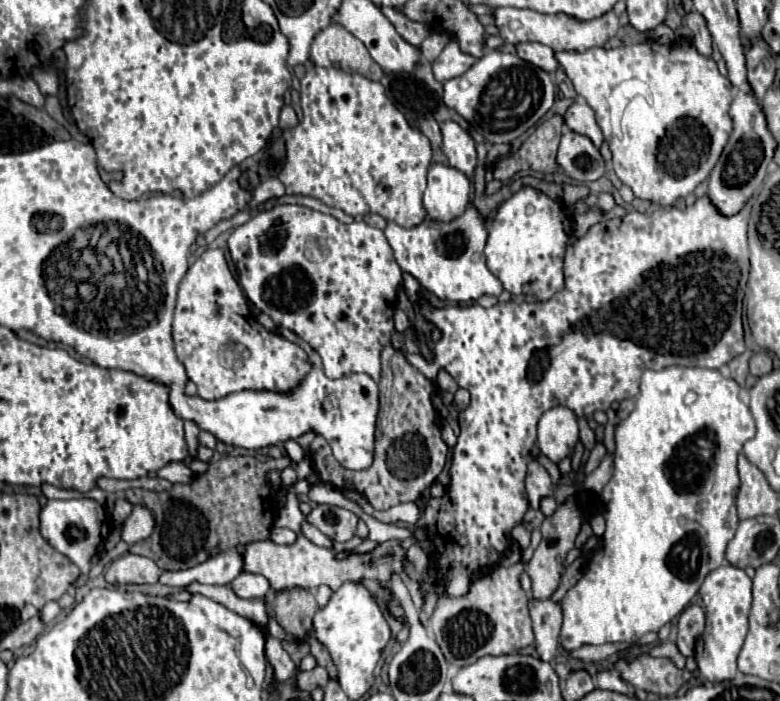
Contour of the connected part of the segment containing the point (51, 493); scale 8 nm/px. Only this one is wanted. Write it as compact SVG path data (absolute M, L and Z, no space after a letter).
M44 484L42 486L42 492L46 498L74 498L74 496L80 496L78 492L74 490L62 490L62 488L56 488L56 486L50 486L50 484Z

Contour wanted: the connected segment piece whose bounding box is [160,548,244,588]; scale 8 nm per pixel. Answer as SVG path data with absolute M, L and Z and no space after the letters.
M236 548L236 550L220 552L190 570L162 572L160 582L168 586L178 586L178 588L186 588L190 582L230 584L242 570L244 570L244 554L242 550Z

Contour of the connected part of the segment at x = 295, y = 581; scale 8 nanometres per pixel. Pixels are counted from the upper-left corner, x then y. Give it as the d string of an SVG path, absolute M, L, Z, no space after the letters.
M304 536L298 538L294 544L280 546L270 540L264 542L252 542L244 548L246 554L246 572L262 574L270 580L272 590L290 590L290 586L306 586L308 590L316 590L320 584L328 584L332 590L338 590L344 582L360 582L362 578L388 584L394 574L404 572L406 548L402 548L402 540L388 540L380 542L370 552L350 552L344 558L336 558L334 548L322 548L306 540Z

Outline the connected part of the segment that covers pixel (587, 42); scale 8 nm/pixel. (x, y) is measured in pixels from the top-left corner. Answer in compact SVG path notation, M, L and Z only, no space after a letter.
M494 8L492 16L496 20L496 26L500 30L500 36L504 42L518 44L518 42L540 42L550 46L552 50L590 50L594 46L604 46L610 38L616 36L620 24L618 16L614 12L606 12L600 18L594 18L590 22L580 22L576 18L570 18L566 14L538 14L534 10L518 10L518 8Z

